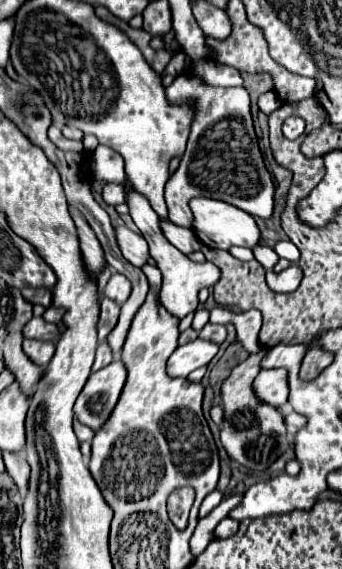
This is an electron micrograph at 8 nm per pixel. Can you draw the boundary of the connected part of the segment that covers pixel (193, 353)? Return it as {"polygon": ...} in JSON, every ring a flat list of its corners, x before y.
{"polygon":[[202,339,180,345,168,357,166,373,170,377,186,377,190,371,194,371,198,367,206,367,216,353,218,353,218,345,214,345,210,341,202,341]]}

